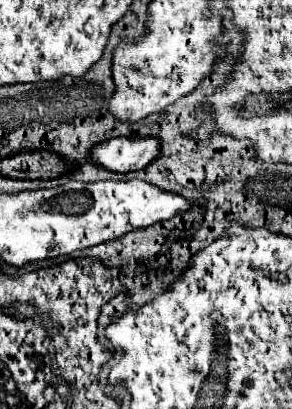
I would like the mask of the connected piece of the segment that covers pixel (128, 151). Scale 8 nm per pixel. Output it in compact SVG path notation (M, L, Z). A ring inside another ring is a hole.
M112 138L94 146L92 160L112 172L146 168L160 156L160 138Z

